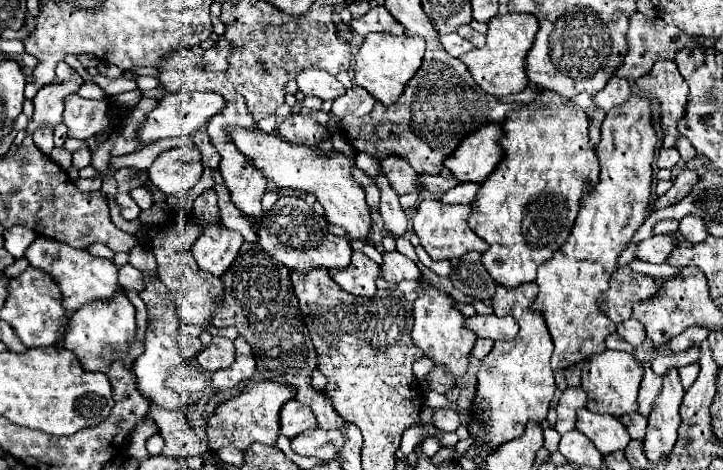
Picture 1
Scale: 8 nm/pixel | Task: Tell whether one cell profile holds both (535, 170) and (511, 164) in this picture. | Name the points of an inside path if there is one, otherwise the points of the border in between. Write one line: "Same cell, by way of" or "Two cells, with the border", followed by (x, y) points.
Same cell, by way of (525, 158)

